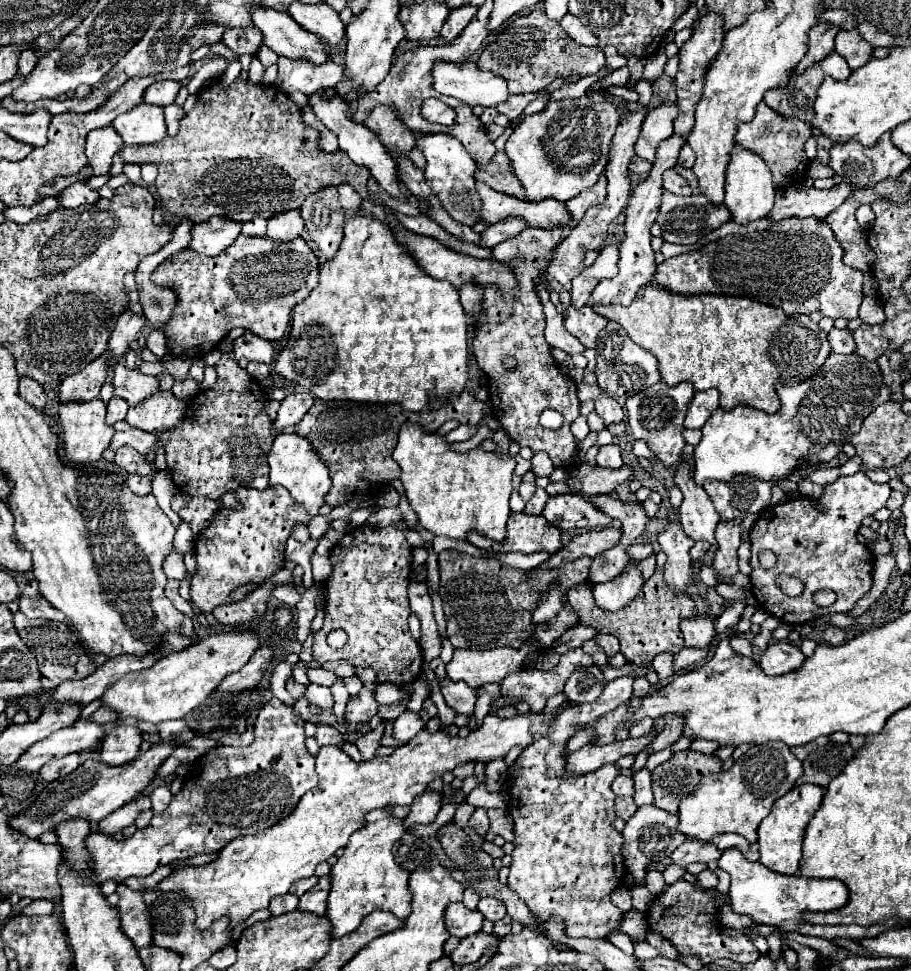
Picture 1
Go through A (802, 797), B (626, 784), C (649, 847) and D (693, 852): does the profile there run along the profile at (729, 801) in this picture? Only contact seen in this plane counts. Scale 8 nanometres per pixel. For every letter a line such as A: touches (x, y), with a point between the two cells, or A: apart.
A: touches (770, 810)
B: apart
C: touches (678, 826)
D: touches (697, 839)

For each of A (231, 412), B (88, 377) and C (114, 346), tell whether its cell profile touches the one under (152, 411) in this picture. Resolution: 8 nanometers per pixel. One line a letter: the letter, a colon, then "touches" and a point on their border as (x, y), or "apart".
A: touches (182, 420)
B: apart
C: apart

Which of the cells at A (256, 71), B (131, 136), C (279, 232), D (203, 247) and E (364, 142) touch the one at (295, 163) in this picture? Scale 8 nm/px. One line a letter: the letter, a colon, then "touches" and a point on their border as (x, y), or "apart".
A: touches (253, 83)
B: touches (146, 144)
C: touches (283, 213)
D: touches (219, 217)
E: touches (354, 162)

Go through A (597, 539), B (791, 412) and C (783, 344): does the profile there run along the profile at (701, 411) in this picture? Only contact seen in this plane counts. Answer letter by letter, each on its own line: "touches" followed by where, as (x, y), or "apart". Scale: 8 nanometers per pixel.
A: apart
B: touches (708, 416)
C: touches (712, 388)

